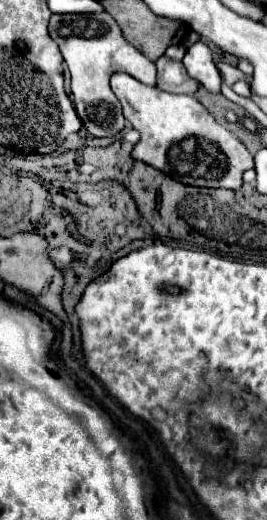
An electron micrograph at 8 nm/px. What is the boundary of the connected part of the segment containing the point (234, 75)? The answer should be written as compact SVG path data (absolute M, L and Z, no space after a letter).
M219 63L219 71L223 73L223 77L225 77L225 81L227 81L227 85L233 85L235 81L247 81L249 85L251 85L251 75L245 75L245 73L241 73L237 67L233 67L233 65L227 65L227 63Z

